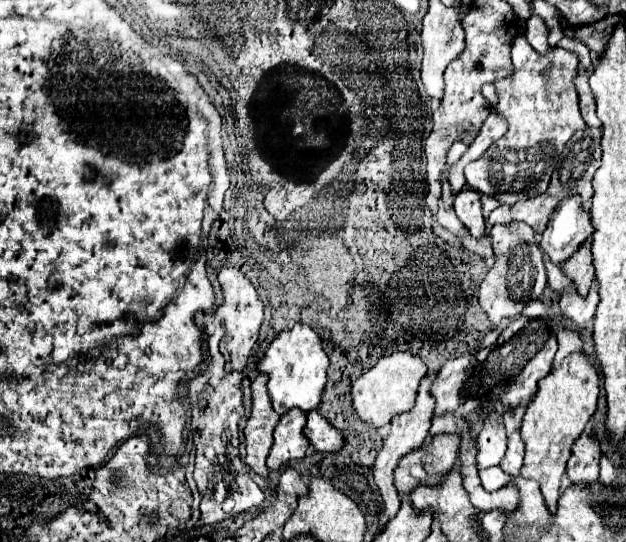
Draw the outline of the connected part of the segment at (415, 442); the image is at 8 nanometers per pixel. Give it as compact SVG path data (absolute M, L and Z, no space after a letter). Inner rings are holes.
M427 376L427 378L421 380L415 406L413 406L409 412L403 412L401 416L395 416L395 418L391 420L391 432L389 432L389 436L385 438L383 448L381 448L381 452L379 452L377 460L375 460L373 478L375 478L375 484L379 486L379 492L381 492L381 496L383 496L383 502L385 502L385 510L383 510L383 514L381 514L381 524L387 524L387 522L397 514L399 504L401 504L401 502L399 502L399 496L397 496L397 490L395 490L395 486L393 486L393 470L397 468L399 460L401 460L405 454L421 448L421 444L423 444L423 440L425 440L425 436L427 436L427 430L429 430L429 424L431 424L429 412L433 412L433 398L429 396L429 384L433 384L433 376Z

